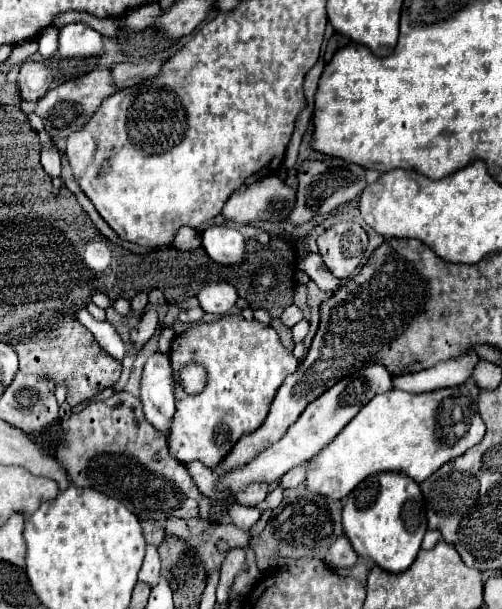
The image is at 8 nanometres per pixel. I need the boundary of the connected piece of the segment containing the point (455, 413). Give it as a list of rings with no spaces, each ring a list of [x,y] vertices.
[[[468,379],[456,389],[442,389],[442,391],[438,389],[434,393],[410,395],[406,391],[392,389],[390,393],[376,395],[336,435],[336,439],[312,459],[308,467],[308,477],[306,477],[308,489],[318,495],[326,495],[330,499],[342,499],[368,475],[374,475],[380,471],[406,471],[416,483],[422,483],[434,471],[438,471],[444,463],[448,463],[450,459],[456,459],[458,455],[464,455],[472,445],[482,441],[486,425],[478,413],[478,395],[480,395],[480,389],[474,383],[474,379]]]

